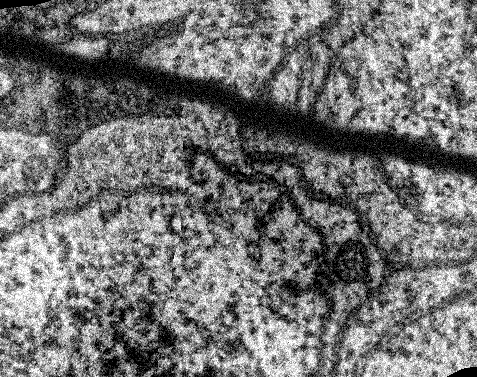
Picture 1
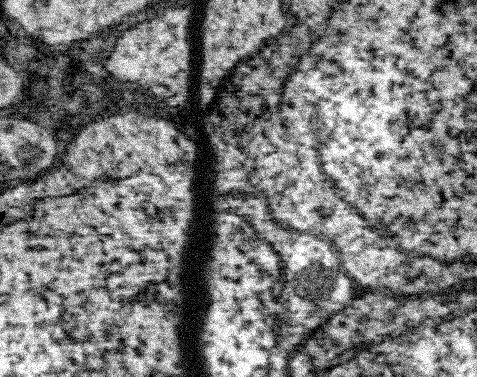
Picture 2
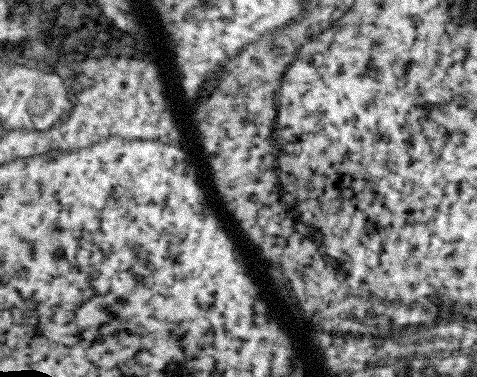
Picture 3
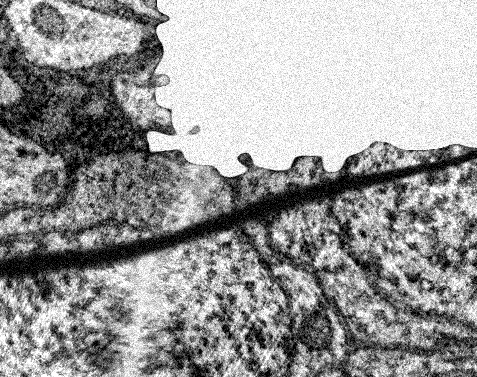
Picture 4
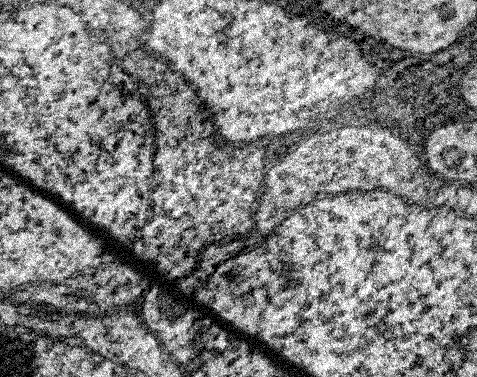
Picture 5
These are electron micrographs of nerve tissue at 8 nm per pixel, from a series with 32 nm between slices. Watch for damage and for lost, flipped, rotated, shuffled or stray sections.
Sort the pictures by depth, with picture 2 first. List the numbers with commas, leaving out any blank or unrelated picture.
2, 5, 3, 1, 4

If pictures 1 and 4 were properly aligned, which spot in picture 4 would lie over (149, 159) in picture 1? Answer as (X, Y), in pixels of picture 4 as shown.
(155, 198)

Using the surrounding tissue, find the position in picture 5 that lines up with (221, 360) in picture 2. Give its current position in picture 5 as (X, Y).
(258, 372)

